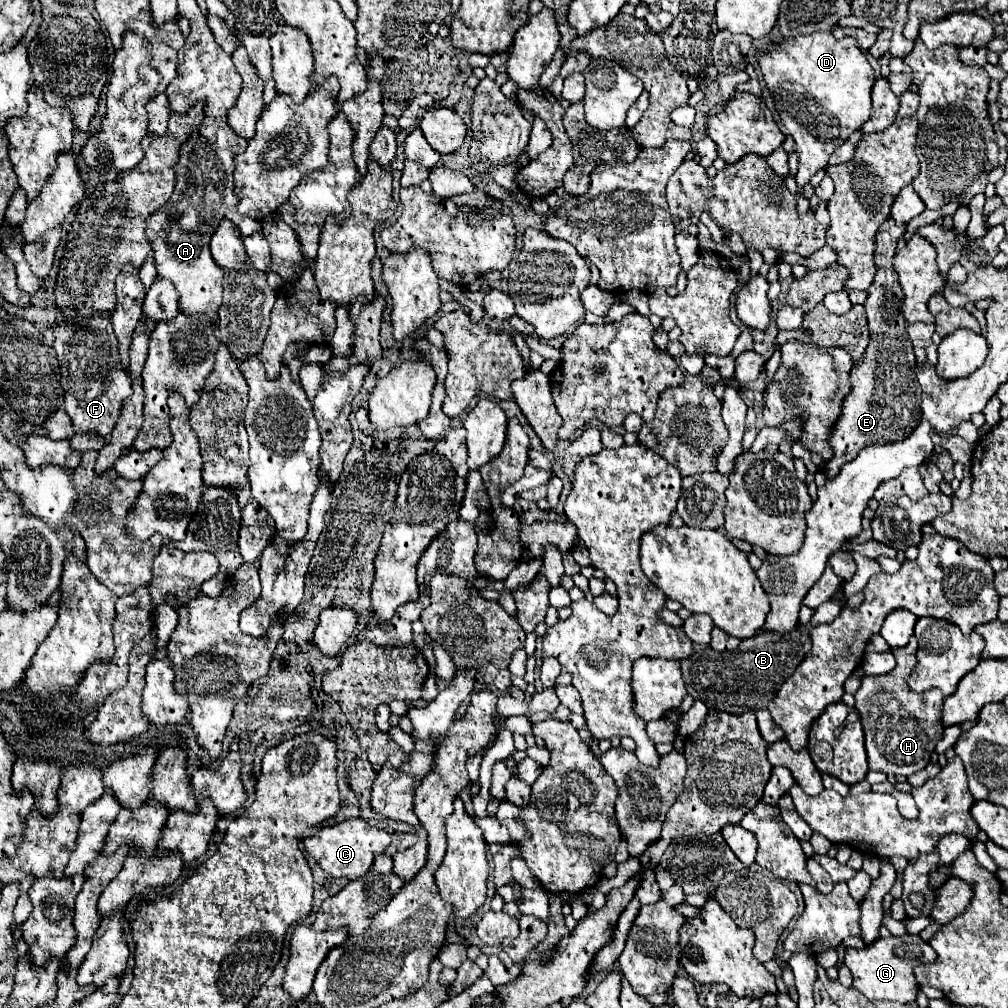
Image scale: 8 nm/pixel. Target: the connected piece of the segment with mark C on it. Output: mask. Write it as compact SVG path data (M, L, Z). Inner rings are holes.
M350 818L340 824L322 828L316 836L310 836L304 840L306 852L316 860L316 864L324 872L328 872L334 878L348 878L348 880L356 880L364 876L372 866L374 854L384 852L388 844L390 844L390 834L384 830L372 828L362 818Z

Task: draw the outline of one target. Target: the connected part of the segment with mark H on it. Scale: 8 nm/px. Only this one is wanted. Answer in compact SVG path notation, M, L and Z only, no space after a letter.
M910 638L908 646L892 648L896 654L896 668L882 676L864 676L862 686L854 694L856 710L866 734L866 752L870 770L884 774L910 776L928 766L936 742L942 738L944 726L940 722L944 694L918 694L908 688L908 678L916 666L916 638Z

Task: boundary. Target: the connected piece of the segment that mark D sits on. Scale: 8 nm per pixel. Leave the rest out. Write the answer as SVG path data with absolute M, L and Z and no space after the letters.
M832 32L782 38L772 50L760 54L758 64L786 134L796 142L796 182L798 188L804 188L810 176L828 164L830 154L870 118L870 92L876 80L874 70L856 38L836 40Z

